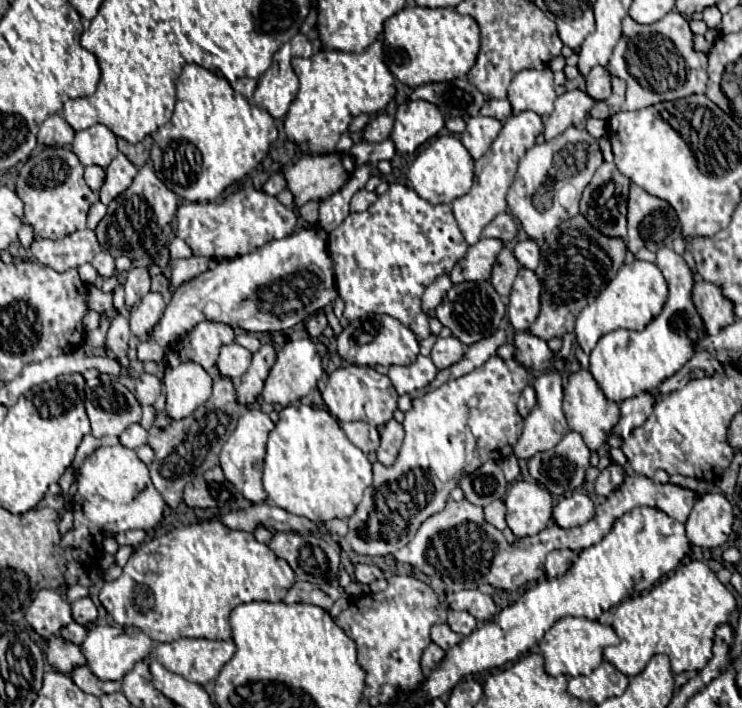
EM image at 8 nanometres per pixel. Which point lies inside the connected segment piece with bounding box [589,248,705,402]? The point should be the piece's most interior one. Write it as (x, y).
(624, 364)

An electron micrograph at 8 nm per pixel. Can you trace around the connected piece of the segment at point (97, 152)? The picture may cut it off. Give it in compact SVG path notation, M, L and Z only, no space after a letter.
M95 124L75 134L71 150L77 154L83 166L97 164L107 168L117 156L117 136L103 124Z

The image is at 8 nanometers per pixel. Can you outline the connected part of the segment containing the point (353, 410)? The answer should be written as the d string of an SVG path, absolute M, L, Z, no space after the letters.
M343 366L337 368L323 390L323 400L329 408L329 412L339 420L339 422L351 422L351 420L361 420L373 426L383 426L393 418L393 412L397 410L397 392L391 384L391 380L375 368L369 366Z

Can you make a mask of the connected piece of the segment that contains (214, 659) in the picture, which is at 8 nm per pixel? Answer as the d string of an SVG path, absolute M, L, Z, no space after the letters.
M181 638L181 640L175 640L175 642L157 644L153 656L169 672L179 674L193 684L205 686L207 682L217 678L219 670L231 660L233 652L235 652L235 644L233 644L231 638L227 642L225 640L203 640L203 638Z

